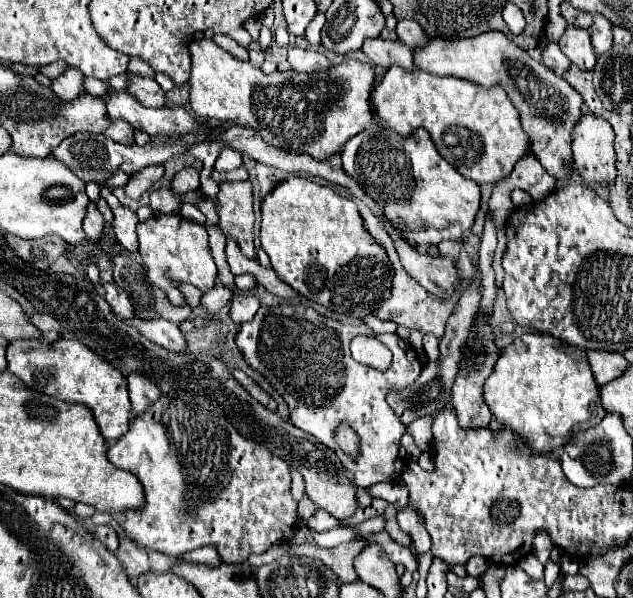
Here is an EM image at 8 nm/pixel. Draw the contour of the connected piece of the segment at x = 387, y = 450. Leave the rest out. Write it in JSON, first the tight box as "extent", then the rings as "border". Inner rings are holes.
{"extent":[236,304,422,488],"border":[[[278,304],[262,306],[250,322],[240,324],[240,332],[236,336],[236,344],[248,364],[266,376],[288,402],[290,422],[316,436],[326,446],[336,448],[346,474],[356,486],[364,488],[378,482],[398,480],[406,466],[406,452],[400,448],[400,438],[406,432],[406,426],[392,414],[384,398],[390,386],[410,386],[422,370],[418,354],[398,334],[376,336],[394,354],[386,372],[356,362],[350,356],[350,340],[358,334],[370,332],[372,330],[364,324],[352,326],[324,318],[314,308],[304,308],[304,304]],[[340,424],[348,424],[358,434],[358,458],[344,454],[334,442],[334,432]]]}

